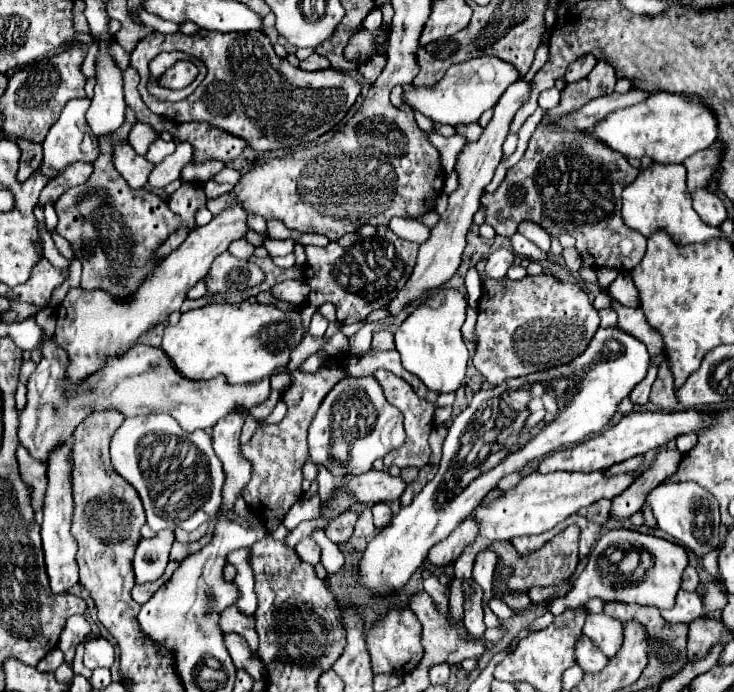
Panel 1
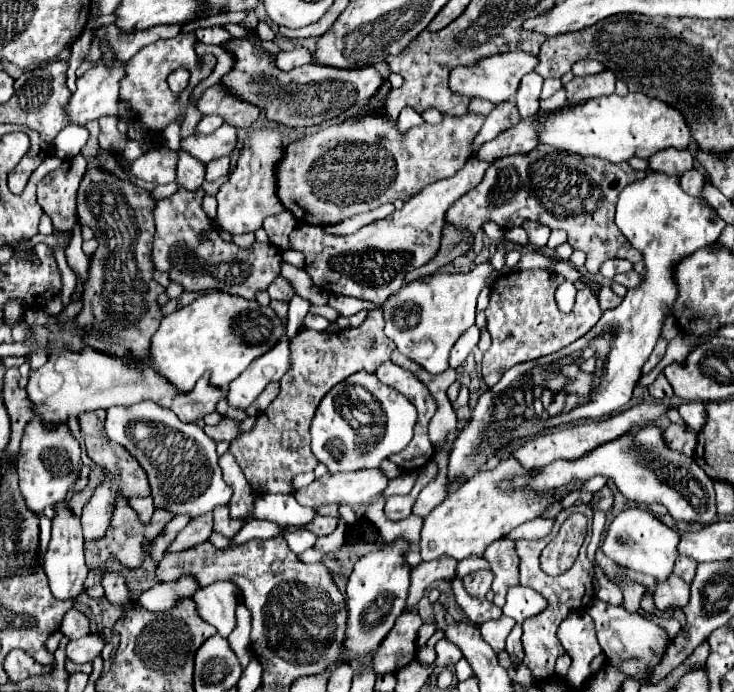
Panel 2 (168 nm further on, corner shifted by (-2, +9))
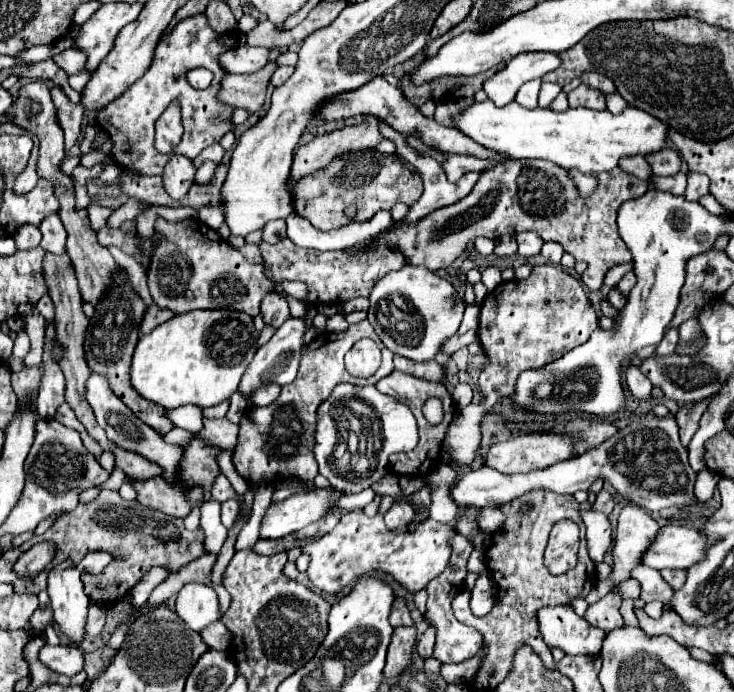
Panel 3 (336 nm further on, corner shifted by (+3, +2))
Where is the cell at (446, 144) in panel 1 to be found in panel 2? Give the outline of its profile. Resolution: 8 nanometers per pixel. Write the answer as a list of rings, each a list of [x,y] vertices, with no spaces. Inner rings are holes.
[[[407,107],[407,111],[403,111],[403,115],[399,115],[399,131],[403,133],[403,131],[407,131],[407,129],[411,129],[411,127],[419,127],[419,125],[423,125],[425,121],[423,121],[423,117],[421,117],[421,113],[417,113],[415,109],[411,109],[411,107]]]

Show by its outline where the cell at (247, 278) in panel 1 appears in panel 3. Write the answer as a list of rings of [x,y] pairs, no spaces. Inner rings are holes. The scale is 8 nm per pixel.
[[[158,218],[154,228],[166,236],[166,240],[162,240],[156,246],[152,254],[152,264],[148,266],[148,286],[156,306],[168,308],[174,314],[182,314],[190,310],[208,310],[208,308],[220,310],[222,308],[222,310],[238,310],[250,316],[258,316],[260,302],[268,292],[274,290],[274,282],[268,280],[264,274],[260,250],[256,244],[244,244],[242,248],[232,248],[222,238],[212,234],[216,230],[208,228],[200,220],[184,220],[184,222],[170,224]]]

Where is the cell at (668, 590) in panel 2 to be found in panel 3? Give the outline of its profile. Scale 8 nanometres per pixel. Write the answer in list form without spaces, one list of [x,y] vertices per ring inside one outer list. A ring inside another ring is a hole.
[[[636,566],[632,572],[632,578],[638,580],[642,592],[640,598],[644,602],[652,602],[652,600],[660,600],[664,604],[670,602],[670,598],[674,596],[674,590],[670,588],[668,582],[664,582],[664,578],[660,576],[658,570],[648,568],[648,566]]]

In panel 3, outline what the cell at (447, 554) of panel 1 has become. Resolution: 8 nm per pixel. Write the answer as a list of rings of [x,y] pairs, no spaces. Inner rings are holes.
[[[402,598],[394,600],[394,604],[392,604],[390,624],[392,624],[392,628],[398,628],[398,626],[412,626],[412,624],[414,624],[412,618],[410,618],[410,610],[406,608],[406,604],[404,604]]]

